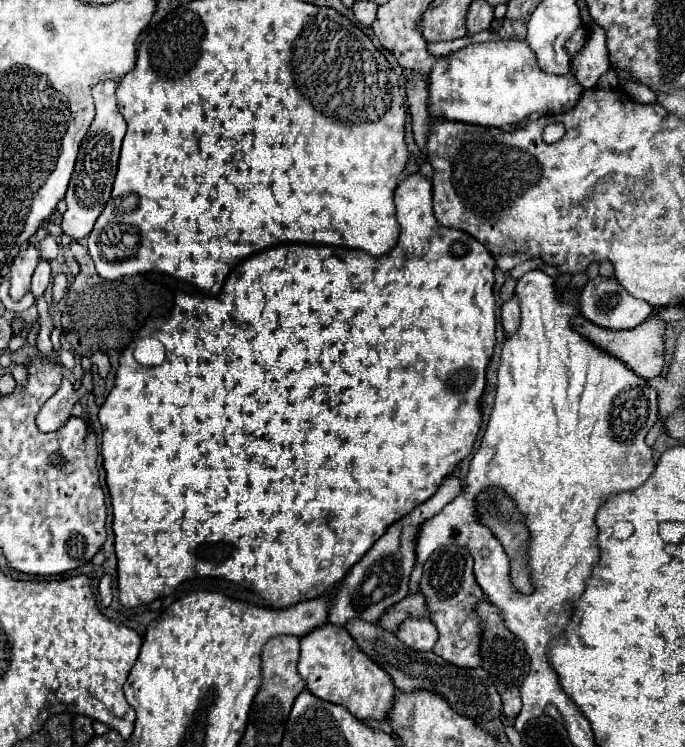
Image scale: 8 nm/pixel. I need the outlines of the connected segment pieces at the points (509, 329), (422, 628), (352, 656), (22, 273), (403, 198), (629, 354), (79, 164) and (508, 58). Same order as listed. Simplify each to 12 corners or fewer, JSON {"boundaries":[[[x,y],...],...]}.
{"boundaries":[[[512,295],[502,305],[502,325],[514,333],[520,325],[520,301]],[[406,621],[398,639],[414,651],[432,651],[438,631],[432,621]],[[346,629],[300,639],[308,691],[360,721],[388,719],[396,685]],[[26,245],[10,267],[10,297],[30,291],[38,249]],[[496,261],[178,293],[100,407],[124,607],[338,585],[474,451]],[[658,315],[626,331],[574,319],[584,337],[640,377],[664,369],[666,321]],[[116,81],[92,89],[96,117],[66,191],[62,231],[90,235],[112,191],[126,121]],[[524,39],[466,45],[430,73],[430,119],[516,125],[584,89]]]}

